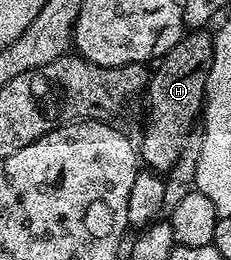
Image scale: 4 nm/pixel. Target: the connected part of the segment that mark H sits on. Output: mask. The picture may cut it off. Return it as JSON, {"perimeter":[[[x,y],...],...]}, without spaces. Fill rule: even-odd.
{"perimeter":[[[196,28],[164,53],[155,63],[146,87],[148,119],[144,122],[144,139],[138,142],[138,158],[153,172],[170,172],[186,144],[189,134],[201,117],[206,101],[208,73],[214,56],[214,38],[204,28]]]}

